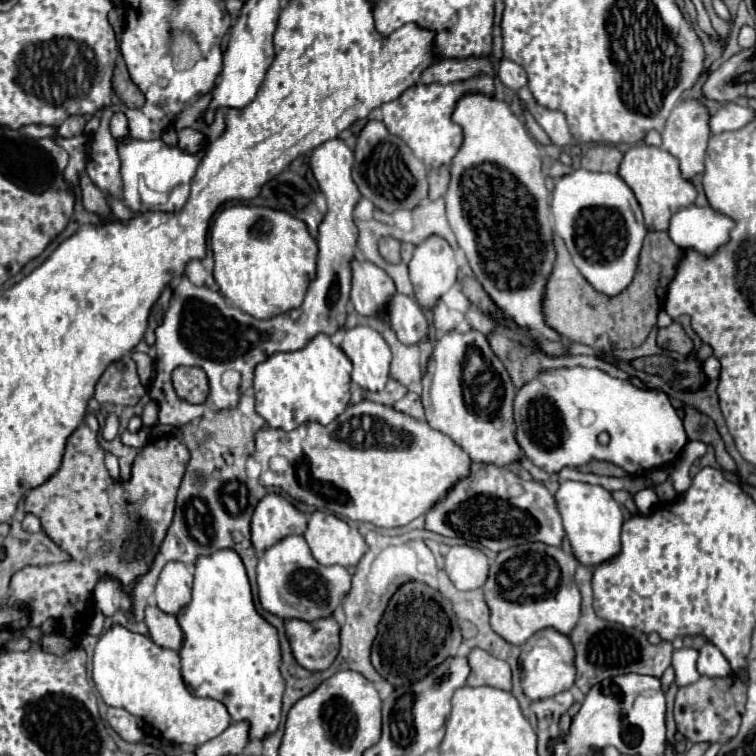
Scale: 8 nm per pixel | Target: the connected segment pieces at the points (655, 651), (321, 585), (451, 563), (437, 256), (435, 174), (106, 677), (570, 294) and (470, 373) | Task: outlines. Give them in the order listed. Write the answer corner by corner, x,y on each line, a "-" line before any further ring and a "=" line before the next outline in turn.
586,566
576,568
576,582
582,594
582,616
576,624
576,628
570,632
570,638
576,646
576,686
586,694
592,684
602,682
606,678
622,676
622,674
646,674
660,678
664,670
670,666
672,660
672,644
670,642
660,642
660,644
650,644
644,632
638,632
636,628
626,628
620,624
606,622
596,616
592,608
592,570
=
286,536
258,560
258,598
264,610
280,618
316,620
334,614
342,594
350,590
350,574
342,566
322,566
314,560
304,536
=
450,546
446,560
446,574
458,590
474,590
484,586
488,578
488,558
482,550
472,546
=
430,236
426,242
416,246
414,258
410,260
408,266
410,266
410,280
412,280
412,286
414,286
414,296
416,296
416,302
422,310
432,310
436,306
438,298
444,296
450,290
450,286
454,286
456,274
458,274
454,250
440,236
=
446,166
442,168
434,168
428,174
428,182
430,182
430,198
442,198
446,194
446,188
450,184
450,170
=
112,624
112,628
106,630
98,638
98,644
94,648
94,658
92,658
92,680
94,680
96,690
100,692
102,700
108,706
124,708
132,716
138,718
138,726
146,736
152,734
154,738
164,738
164,740
172,740
182,746
200,748
204,742
222,734
232,722
232,718
222,702
212,700
212,698
196,698
186,690
186,684
180,674
180,658
174,650
160,648
150,640
150,636
142,636
120,624
=
650,230
644,238
638,270
632,284
616,296
606,296
596,292
578,272
560,236
554,236
554,248
556,262
550,272
550,280
546,282
542,300
546,324
572,342
596,346
604,352
612,352
614,348
638,348
656,324
656,316
666,300
668,284
672,282
684,252
668,238
666,232
=
450,330
442,334
428,358
422,388
426,422
450,436
474,462
508,466
520,460
522,450
514,438
516,426
512,418
514,386
484,334
476,330

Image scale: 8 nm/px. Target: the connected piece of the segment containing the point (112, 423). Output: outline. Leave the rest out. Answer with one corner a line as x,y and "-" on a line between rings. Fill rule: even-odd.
112,410
110,414
108,414
108,418
106,418
106,426
102,428
102,438
104,440
114,440
118,436
118,414
116,414
116,410

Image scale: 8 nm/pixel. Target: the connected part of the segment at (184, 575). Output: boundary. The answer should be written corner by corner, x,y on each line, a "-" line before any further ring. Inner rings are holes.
168,562
156,584
156,604
168,614
178,614
190,602
192,570
182,562

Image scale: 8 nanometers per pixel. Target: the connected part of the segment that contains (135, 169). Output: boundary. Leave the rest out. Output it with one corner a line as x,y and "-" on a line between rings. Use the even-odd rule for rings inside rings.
116,112
110,120
110,134
116,140
118,150
118,172
121,173
123,182
122,200
126,206
134,212
146,212
146,210
162,210
162,212
178,212
184,202
188,200
190,192
190,180
194,178
194,172
198,168
198,162
202,158
202,152
198,154
186,154
180,148
170,148
162,140
130,140
122,142
128,136
128,120
122,112

